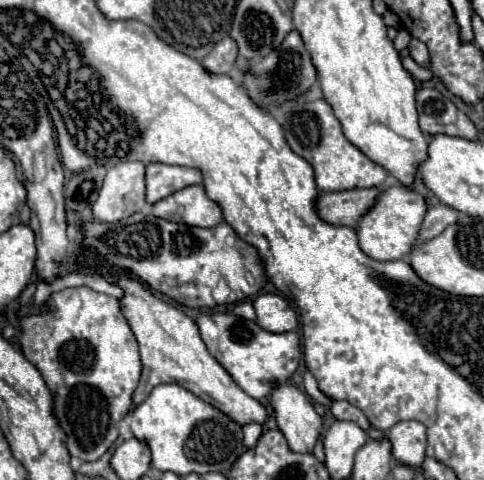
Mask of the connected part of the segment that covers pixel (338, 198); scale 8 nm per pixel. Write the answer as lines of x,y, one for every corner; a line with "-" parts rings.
381,188
325,192
317,200
317,212
329,224
357,228
359,220
375,206
379,194
381,194

